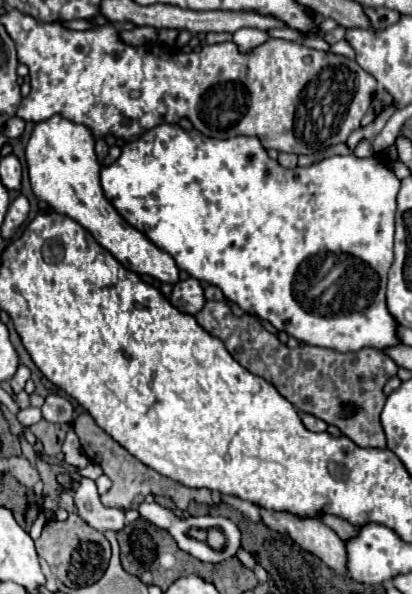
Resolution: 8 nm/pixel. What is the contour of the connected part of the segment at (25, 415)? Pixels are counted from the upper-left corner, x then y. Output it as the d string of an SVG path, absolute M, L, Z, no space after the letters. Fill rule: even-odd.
M28 407L28 409L22 409L18 413L18 419L20 419L20 423L30 427L30 425L34 425L34 423L38 423L42 419L42 411L38 407Z

